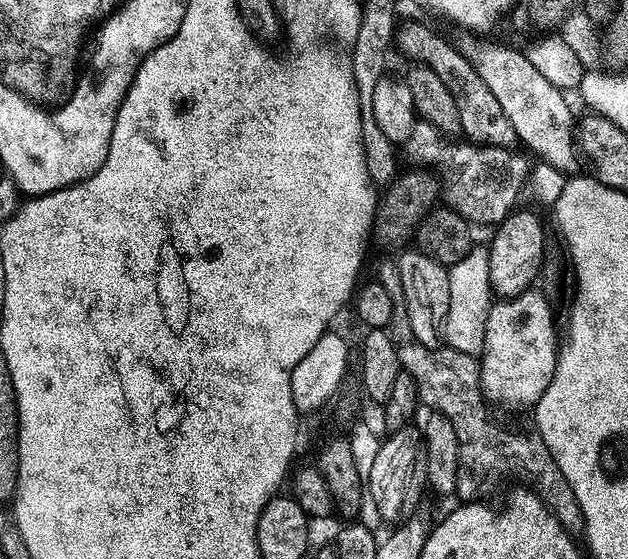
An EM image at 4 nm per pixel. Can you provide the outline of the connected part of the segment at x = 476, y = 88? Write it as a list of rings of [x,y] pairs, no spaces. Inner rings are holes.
[[[408,20],[399,25],[394,41],[395,51],[412,59],[413,65],[429,68],[442,78],[446,90],[454,94],[454,103],[458,106],[458,118],[462,118],[462,133],[471,143],[490,148],[512,148],[517,143],[514,126],[510,126],[510,118],[502,111],[498,98],[494,98],[490,86],[478,78],[478,70],[470,66],[470,62],[460,53],[459,47],[448,40],[443,40],[432,28],[419,24],[416,20]]]

